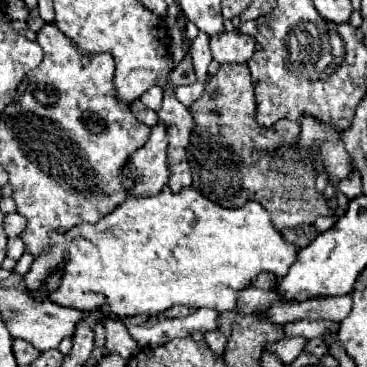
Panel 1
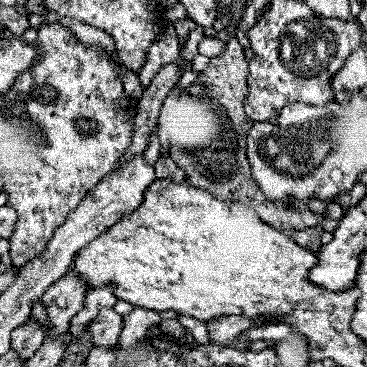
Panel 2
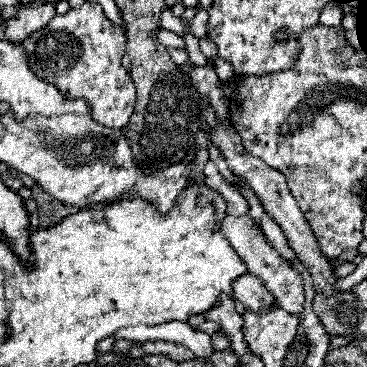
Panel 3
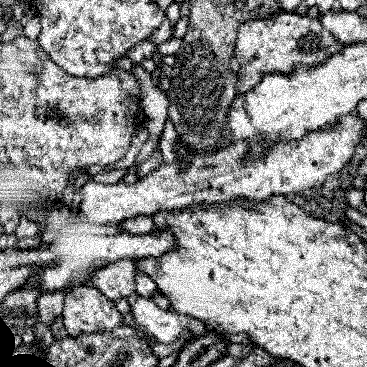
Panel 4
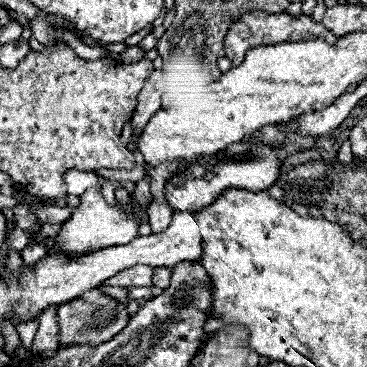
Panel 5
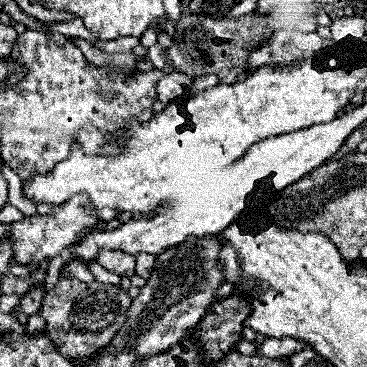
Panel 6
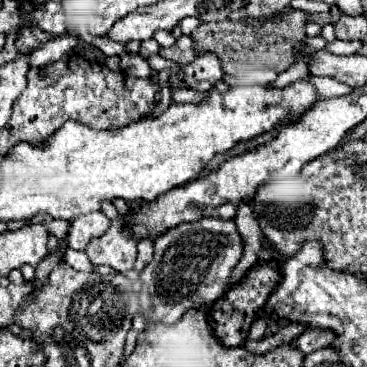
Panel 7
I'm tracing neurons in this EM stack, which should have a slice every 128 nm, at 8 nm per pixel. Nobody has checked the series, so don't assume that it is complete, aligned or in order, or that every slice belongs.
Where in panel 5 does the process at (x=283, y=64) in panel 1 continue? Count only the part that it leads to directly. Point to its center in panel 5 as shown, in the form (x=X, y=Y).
(x=258, y=28)

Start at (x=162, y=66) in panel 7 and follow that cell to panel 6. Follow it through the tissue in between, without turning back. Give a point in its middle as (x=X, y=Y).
(x=30, y=8)

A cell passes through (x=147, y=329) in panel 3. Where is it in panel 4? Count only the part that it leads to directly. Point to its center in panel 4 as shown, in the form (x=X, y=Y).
(x=167, y=325)

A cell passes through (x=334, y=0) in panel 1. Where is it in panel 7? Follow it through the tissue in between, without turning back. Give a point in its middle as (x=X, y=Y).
(x=348, y=28)

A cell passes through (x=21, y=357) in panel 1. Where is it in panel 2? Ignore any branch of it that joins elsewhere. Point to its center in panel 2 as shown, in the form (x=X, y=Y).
(x=27, y=338)

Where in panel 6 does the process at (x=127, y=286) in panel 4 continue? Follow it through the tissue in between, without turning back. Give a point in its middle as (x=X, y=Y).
(x=123, y=263)

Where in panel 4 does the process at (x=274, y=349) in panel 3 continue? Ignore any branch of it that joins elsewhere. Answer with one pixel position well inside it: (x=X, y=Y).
(x=85, y=310)

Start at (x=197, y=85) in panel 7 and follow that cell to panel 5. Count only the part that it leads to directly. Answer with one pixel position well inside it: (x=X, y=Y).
(x=150, y=98)

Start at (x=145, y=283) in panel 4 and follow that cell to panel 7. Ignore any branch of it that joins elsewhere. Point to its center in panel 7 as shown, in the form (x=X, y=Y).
(x=146, y=248)

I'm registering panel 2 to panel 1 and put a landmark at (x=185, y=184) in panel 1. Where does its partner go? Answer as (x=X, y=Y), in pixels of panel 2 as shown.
(x=183, y=182)

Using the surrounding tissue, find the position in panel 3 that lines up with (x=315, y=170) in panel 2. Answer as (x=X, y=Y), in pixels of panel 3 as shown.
(x=51, y=166)

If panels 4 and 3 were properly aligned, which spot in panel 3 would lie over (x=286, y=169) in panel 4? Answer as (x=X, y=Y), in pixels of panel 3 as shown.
(x=82, y=171)

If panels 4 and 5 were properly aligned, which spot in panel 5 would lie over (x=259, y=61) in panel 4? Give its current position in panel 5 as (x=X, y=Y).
(x=245, y=49)

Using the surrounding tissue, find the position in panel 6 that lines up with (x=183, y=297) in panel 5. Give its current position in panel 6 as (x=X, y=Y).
(x=169, y=290)

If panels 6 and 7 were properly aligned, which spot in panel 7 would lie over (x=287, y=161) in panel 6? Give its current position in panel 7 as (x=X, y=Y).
(x=287, y=159)

